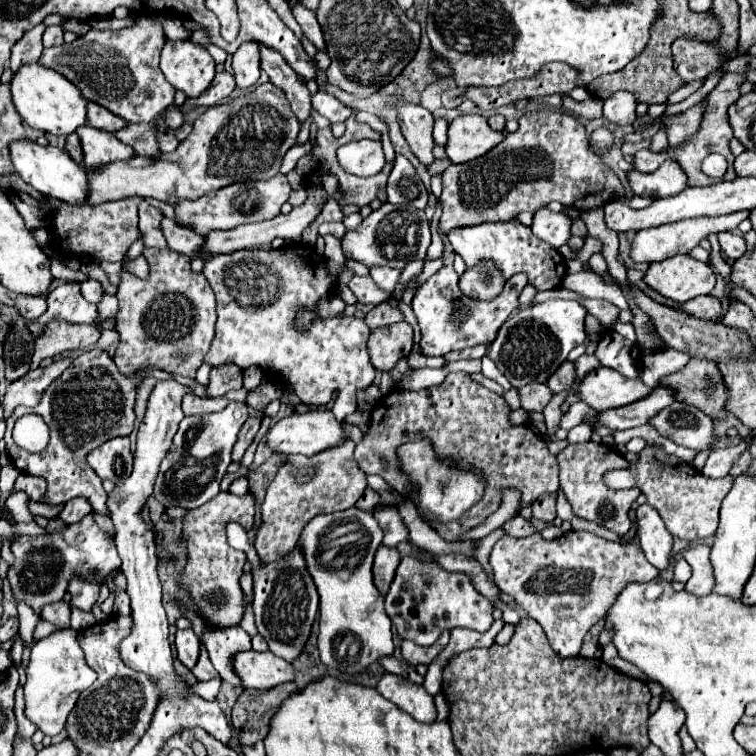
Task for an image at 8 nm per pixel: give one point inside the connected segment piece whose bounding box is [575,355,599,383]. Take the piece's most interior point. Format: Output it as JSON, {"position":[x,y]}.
{"position":[585,363]}

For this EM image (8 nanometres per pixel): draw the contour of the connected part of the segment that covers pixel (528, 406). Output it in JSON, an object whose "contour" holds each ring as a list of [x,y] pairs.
{"contour":[[[529,383],[519,389],[521,403],[525,411],[543,411],[543,407],[551,401],[553,393],[545,383]]]}

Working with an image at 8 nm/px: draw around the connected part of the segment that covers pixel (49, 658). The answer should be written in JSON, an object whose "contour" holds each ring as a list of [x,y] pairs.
{"contour":[[[59,629],[45,639],[33,643],[31,661],[27,667],[25,683],[25,713],[45,735],[57,735],[67,721],[67,715],[75,707],[81,691],[85,691],[97,679],[95,671],[87,665],[79,637],[75,629]]]}

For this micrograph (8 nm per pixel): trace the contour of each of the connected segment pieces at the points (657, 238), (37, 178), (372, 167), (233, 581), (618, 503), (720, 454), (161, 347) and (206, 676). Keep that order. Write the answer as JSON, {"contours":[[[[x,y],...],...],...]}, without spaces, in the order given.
{"contours":[[[[737,211],[737,213],[729,213],[729,215],[717,215],[717,217],[683,219],[683,221],[675,221],[675,223],[667,223],[661,227],[639,231],[631,243],[631,259],[637,263],[641,263],[641,261],[653,263],[653,261],[663,261],[663,259],[679,255],[679,253],[689,253],[693,247],[699,245],[701,239],[707,239],[711,233],[731,231],[731,229],[739,227],[739,223],[747,217],[749,217],[749,211]]],[[[17,139],[9,143],[9,153],[11,153],[11,161],[15,167],[15,173],[19,173],[19,177],[29,183],[33,189],[37,189],[39,193],[63,199],[71,205],[81,205],[85,195],[87,195],[87,175],[83,171],[81,165],[73,163],[71,157],[53,145],[41,147],[31,139]]],[[[361,139],[341,145],[337,149],[337,159],[347,173],[357,177],[377,175],[385,165],[381,141],[373,141],[373,139]]],[[[221,491],[217,497],[213,497],[205,507],[193,509],[185,515],[183,521],[183,533],[187,535],[187,549],[189,549],[189,561],[183,569],[181,583],[187,587],[191,597],[195,599],[197,611],[205,615],[205,619],[213,619],[213,623],[241,623],[243,617],[243,591],[239,587],[239,577],[243,575],[243,565],[247,561],[243,551],[233,549],[227,543],[225,535],[225,523],[237,521],[245,529],[253,525],[255,515],[255,495],[253,491],[247,491],[243,497],[237,497],[229,491]]],[[[587,441],[587,443],[579,443],[579,445],[567,445],[557,455],[557,461],[559,461],[559,469],[561,469],[561,473],[559,473],[561,491],[565,493],[567,501],[571,503],[573,513],[587,521],[603,525],[619,535],[625,535],[631,527],[627,511],[631,509],[631,503],[641,495],[641,491],[639,491],[639,487],[625,489],[625,491],[613,491],[601,481],[601,477],[609,469],[627,469],[629,467],[627,459],[609,445]]],[[[745,443],[737,445],[737,447],[727,447],[727,449],[719,449],[719,451],[713,451],[705,463],[705,467],[701,469],[701,473],[705,477],[711,477],[711,479],[719,479],[719,477],[725,477],[733,465],[733,461],[745,451]]],[[[145,249],[143,255],[147,257],[151,267],[149,277],[147,279],[133,277],[133,279],[123,279],[123,283],[119,283],[117,291],[119,315],[115,329],[121,335],[121,343],[117,345],[113,361],[125,375],[135,375],[135,371],[141,367],[159,367],[163,371],[179,373],[183,377],[193,379],[215,335],[215,321],[217,321],[215,295],[207,279],[201,273],[197,275],[191,271],[189,267],[191,259],[187,255],[175,253],[173,249]]],[[[203,649],[203,655],[199,657],[197,665],[193,667],[193,675],[197,677],[199,683],[205,683],[205,681],[211,681],[211,679],[217,679],[217,671],[211,667],[209,663],[209,655],[205,655],[205,649]]]]}

